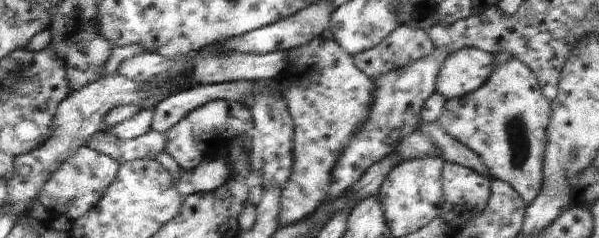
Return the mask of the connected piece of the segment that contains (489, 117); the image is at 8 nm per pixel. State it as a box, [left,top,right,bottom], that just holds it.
[437,51,552,206]

